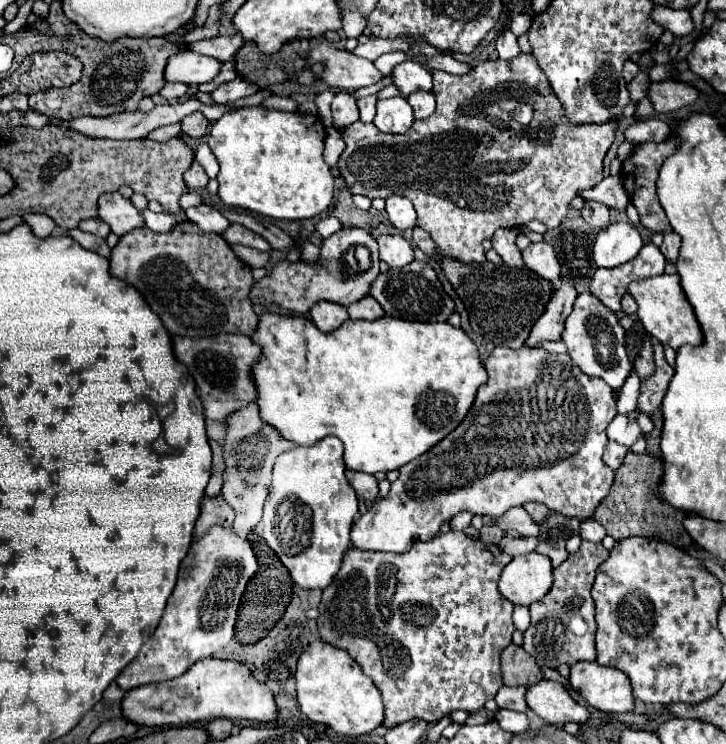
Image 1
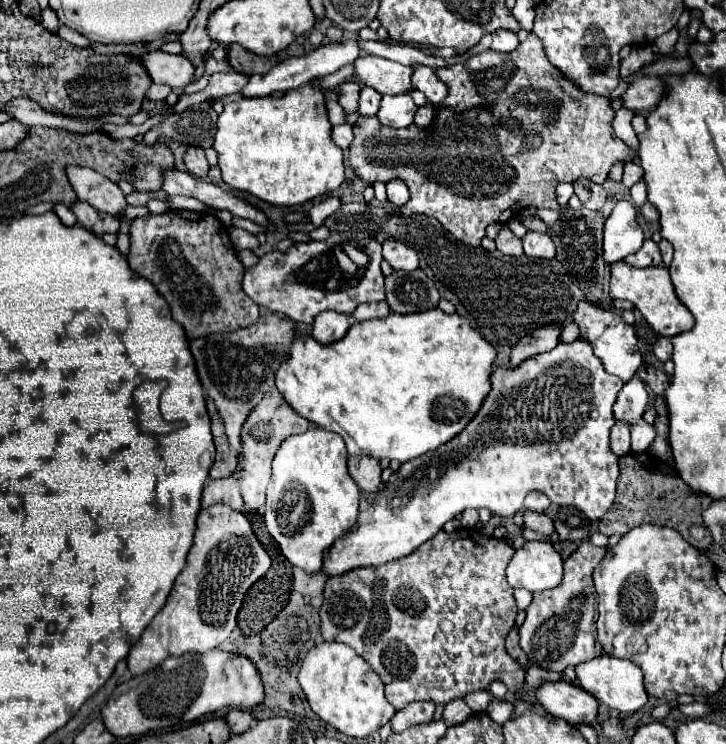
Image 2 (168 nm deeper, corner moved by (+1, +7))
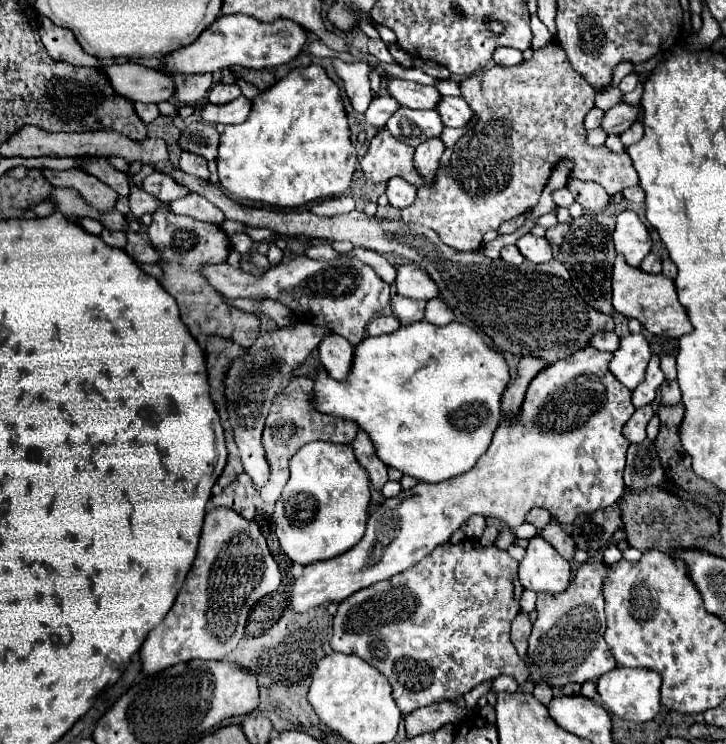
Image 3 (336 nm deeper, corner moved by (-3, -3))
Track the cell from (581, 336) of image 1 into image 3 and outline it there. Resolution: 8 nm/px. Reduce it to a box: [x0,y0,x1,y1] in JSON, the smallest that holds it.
[609,334,651,390]

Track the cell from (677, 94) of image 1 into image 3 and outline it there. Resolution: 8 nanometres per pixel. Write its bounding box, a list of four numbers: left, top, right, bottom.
[601,104,641,134]

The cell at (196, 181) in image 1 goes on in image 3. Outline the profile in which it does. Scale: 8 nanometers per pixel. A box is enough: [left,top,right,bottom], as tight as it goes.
[179,152,209,180]

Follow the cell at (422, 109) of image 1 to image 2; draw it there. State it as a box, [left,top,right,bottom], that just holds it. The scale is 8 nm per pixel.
[415,106,435,128]

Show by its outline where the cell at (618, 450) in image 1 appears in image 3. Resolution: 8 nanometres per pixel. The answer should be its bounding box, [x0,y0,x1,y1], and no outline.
[623,406,653,444]

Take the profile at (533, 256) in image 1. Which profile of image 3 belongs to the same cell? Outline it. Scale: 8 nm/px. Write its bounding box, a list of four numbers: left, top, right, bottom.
[515,234,553,264]

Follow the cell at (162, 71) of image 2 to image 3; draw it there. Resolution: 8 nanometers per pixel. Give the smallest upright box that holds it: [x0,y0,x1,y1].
[103,64,175,102]

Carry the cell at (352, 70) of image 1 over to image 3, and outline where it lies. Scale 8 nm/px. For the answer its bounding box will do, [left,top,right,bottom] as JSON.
[375,64,439,110]

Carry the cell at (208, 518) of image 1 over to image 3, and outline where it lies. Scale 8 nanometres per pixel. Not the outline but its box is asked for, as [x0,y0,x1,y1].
[213,472,257,520]

